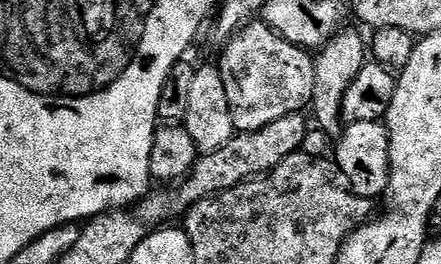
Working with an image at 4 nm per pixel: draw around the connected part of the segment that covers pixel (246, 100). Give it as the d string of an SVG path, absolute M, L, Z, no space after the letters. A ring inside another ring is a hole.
M245 24L223 48L218 67L237 133L262 130L262 126L295 112L303 113L311 105L315 59L305 49L286 42L270 25Z

